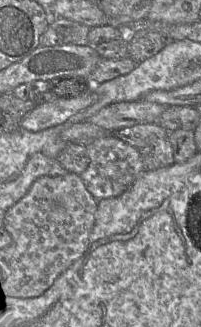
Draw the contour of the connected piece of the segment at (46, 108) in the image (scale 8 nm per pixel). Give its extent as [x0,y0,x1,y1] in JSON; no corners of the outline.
[19,89,96,132]

